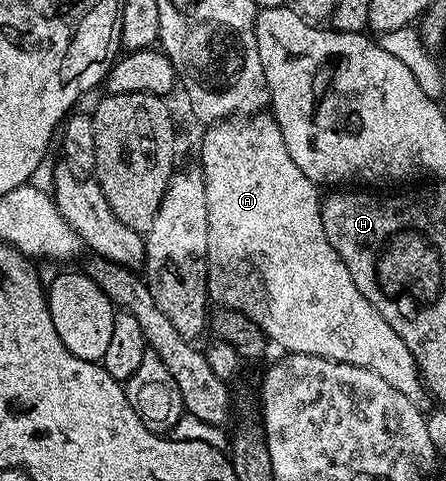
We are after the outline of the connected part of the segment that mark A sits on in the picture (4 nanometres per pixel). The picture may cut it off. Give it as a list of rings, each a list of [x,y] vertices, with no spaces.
[[[257,113],[252,117],[230,117],[212,124],[206,131],[209,132],[201,139],[199,170],[202,177],[205,178],[205,192],[207,193],[207,259],[209,261],[210,300],[222,308],[238,311],[240,315],[251,317],[251,321],[255,321],[259,325],[259,329],[263,329],[266,338],[272,344],[274,342],[279,345],[280,350],[288,354],[323,356],[324,359],[333,359],[337,363],[350,363],[356,367],[362,367],[383,377],[383,381],[387,381],[387,385],[391,385],[391,389],[399,389],[399,393],[403,393],[403,397],[421,401],[421,398],[427,395],[427,391],[423,386],[421,372],[417,370],[415,357],[407,349],[401,335],[395,333],[391,329],[391,325],[387,325],[387,321],[383,321],[381,314],[367,301],[367,297],[363,297],[363,293],[359,293],[359,289],[355,289],[355,281],[351,281],[351,273],[347,273],[343,261],[335,253],[335,249],[323,229],[321,199],[319,194],[317,195],[318,184],[309,180],[303,170],[299,169],[295,161],[291,159],[287,145],[284,144],[283,133],[280,132],[280,127],[273,115]]]

